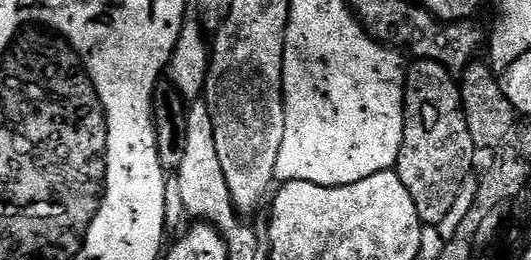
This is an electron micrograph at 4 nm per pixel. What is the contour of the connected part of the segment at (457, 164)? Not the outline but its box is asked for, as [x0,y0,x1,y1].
[396,59,479,237]

